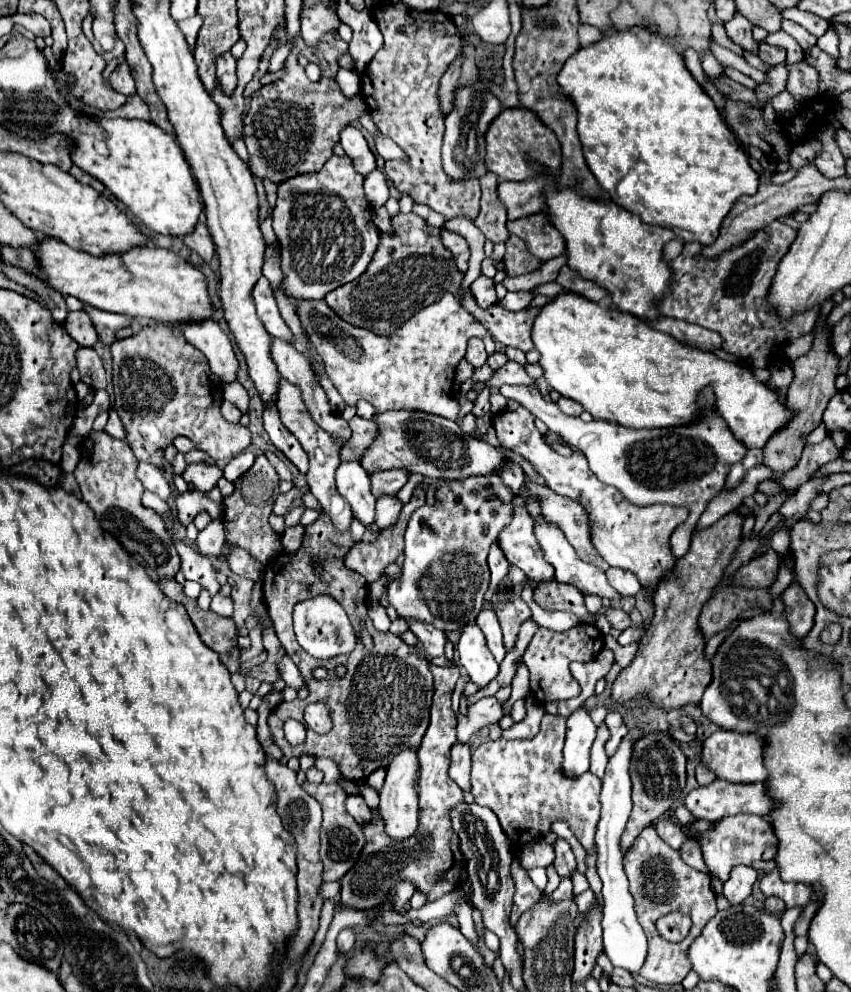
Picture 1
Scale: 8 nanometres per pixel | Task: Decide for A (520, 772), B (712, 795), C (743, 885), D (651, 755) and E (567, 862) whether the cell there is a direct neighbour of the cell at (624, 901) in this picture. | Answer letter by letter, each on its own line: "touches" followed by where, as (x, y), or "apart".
A: touches (599, 815)
B: apart
C: apart
D: touches (630, 794)
E: apart

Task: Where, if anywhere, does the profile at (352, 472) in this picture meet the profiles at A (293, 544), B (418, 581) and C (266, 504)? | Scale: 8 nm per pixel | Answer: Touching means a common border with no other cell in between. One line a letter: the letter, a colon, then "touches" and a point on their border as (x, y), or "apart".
A: apart
B: apart
C: apart

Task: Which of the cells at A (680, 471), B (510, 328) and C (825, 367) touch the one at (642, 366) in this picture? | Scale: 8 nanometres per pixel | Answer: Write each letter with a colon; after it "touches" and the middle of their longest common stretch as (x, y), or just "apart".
A: touches (686, 424)
B: touches (531, 329)
C: touches (787, 423)

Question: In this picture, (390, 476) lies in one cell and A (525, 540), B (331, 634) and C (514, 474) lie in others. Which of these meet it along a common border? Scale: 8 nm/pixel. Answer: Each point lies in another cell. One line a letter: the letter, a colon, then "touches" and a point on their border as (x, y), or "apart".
A: apart
B: apart
C: apart

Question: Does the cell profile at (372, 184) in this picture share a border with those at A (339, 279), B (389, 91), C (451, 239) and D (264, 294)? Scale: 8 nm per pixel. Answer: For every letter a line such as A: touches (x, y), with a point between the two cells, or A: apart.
A: touches (365, 195)
B: touches (385, 175)
C: apart
D: apart

